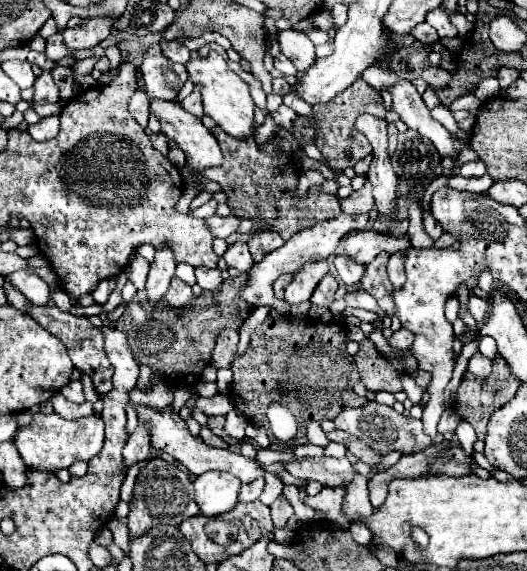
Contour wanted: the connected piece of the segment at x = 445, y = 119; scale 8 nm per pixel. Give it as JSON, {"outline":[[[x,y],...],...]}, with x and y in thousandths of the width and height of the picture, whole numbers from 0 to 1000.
{"outline":[[[829,186],[818,194],[818,203],[824,210],[829,210],[839,221],[843,221],[856,235],[863,235],[867,243],[879,245],[882,250],[892,249],[892,240],[886,233],[869,224],[858,196],[841,186]]]}

